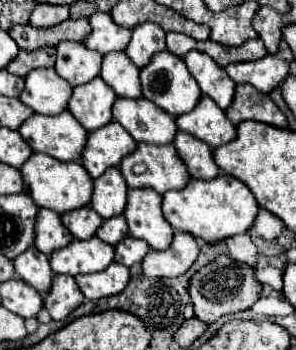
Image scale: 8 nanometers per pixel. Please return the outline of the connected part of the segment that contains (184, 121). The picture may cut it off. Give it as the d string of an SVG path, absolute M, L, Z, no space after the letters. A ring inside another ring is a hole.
M202 95L194 111L178 115L176 125L180 131L186 131L208 143L212 149L232 141L236 133L236 127L226 119L224 111L208 95Z

